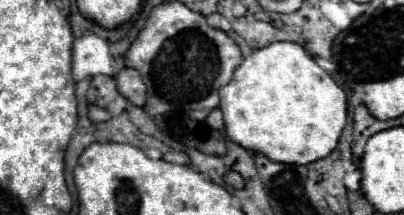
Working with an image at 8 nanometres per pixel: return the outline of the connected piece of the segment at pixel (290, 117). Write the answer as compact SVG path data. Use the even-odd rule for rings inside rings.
M273 42L255 50L219 94L229 140L273 162L301 166L329 156L347 124L345 92L295 42Z

